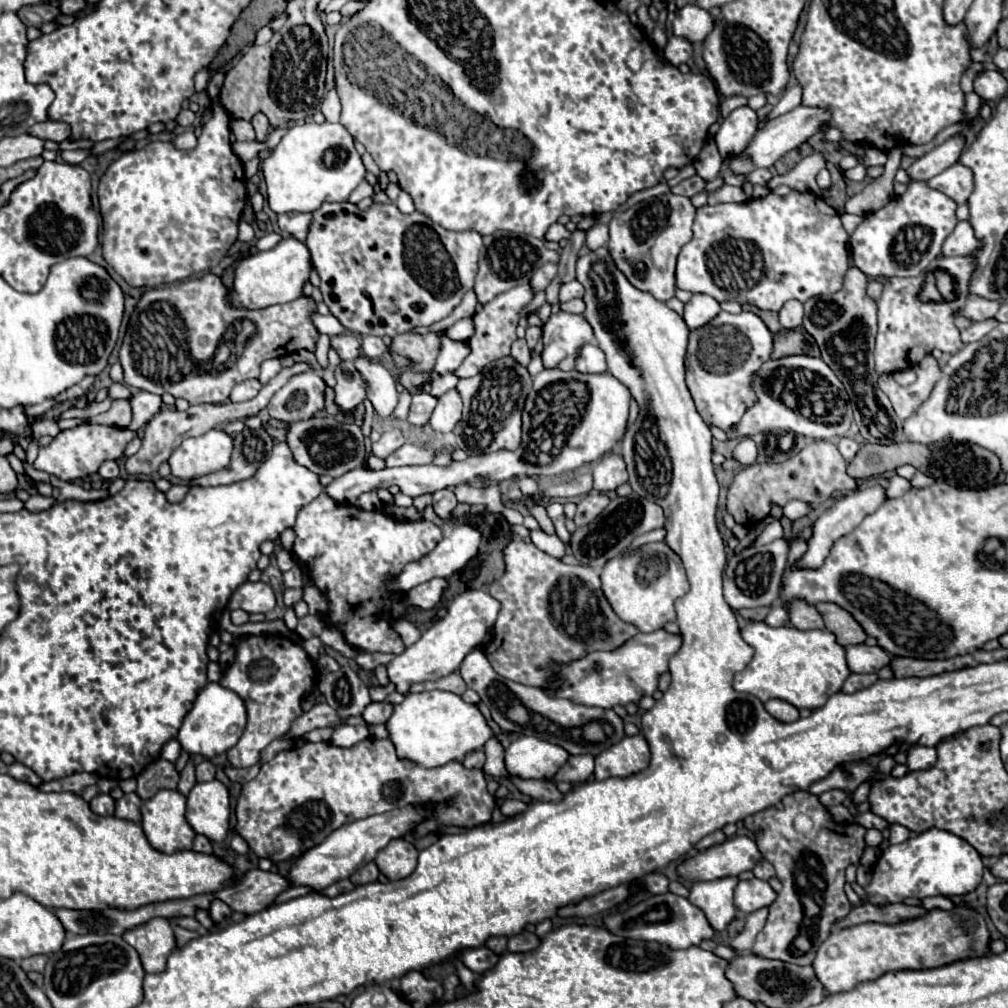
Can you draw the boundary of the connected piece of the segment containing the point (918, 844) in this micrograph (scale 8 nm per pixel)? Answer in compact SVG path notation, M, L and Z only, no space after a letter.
M928 829L902 845L890 845L872 869L872 883L866 887L872 903L902 903L906 897L966 895L982 879L984 865L980 853L960 837L940 829Z

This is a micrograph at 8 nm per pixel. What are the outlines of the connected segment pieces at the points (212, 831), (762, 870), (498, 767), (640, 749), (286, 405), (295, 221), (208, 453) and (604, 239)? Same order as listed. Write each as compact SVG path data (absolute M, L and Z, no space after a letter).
M220 781L196 783L188 795L186 819L210 841L224 841L230 829L230 795Z
M766 859L758 861L758 865L752 869L752 873L754 873L758 879L764 879L764 881L768 881L770 877L774 877L774 875L776 875L774 867L772 867L772 865L770 865Z
M494 737L484 745L484 753L486 753L484 773L494 775L494 777L508 775L506 769L504 769L504 749L502 749L502 745Z
M644 735L624 737L620 743L602 751L596 757L596 779L608 777L630 777L634 773L644 771L650 765L650 747Z
M314 371L294 375L268 403L272 419L282 423L310 419L324 409L326 383Z
M284 213L284 215L278 215L278 225L284 233L304 241L306 229L310 225L310 217L312 217L310 213Z
M212 429L202 437L186 439L168 459L172 475L182 481L192 481L208 473L216 473L230 465L232 437Z
M594 225L588 235L586 235L586 243L590 249L598 249L602 245L608 243L608 225Z

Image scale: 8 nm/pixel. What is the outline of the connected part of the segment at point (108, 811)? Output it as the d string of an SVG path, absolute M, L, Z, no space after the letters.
M100 793L90 801L90 809L98 815L114 815L114 799L110 795Z

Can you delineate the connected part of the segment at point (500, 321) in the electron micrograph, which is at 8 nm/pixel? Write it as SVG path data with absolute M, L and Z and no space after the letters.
M520 285L520 287L514 287L506 293L500 293L494 301L486 303L482 307L482 311L474 313L472 321L474 321L474 335L466 341L468 347L470 347L470 355L464 359L464 363L454 371L456 377L464 379L464 377L474 377L478 375L488 363L492 361L498 361L498 359L504 359L510 355L510 347L512 343L518 339L516 335L516 327L518 327L518 321L520 321L520 311L522 307L526 307L532 299L534 299L534 289L530 285Z

